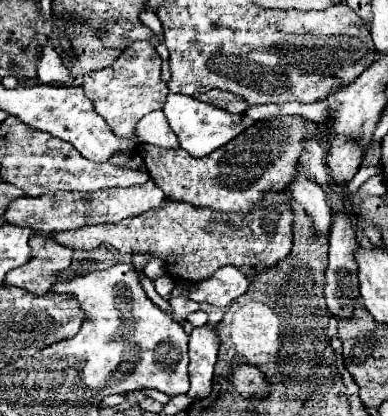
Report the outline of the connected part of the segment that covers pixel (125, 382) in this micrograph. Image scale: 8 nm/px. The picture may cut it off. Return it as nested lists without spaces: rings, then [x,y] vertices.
[[[114,264],[50,288],[54,294],[74,296],[84,310],[84,322],[78,334],[60,340],[56,352],[44,352],[44,356],[70,356],[68,376],[70,382],[78,382],[78,398],[102,400],[110,394],[128,394],[144,388],[154,388],[168,396],[189,390],[189,336],[182,324],[164,314],[146,296],[140,274],[138,268],[128,264]]]

